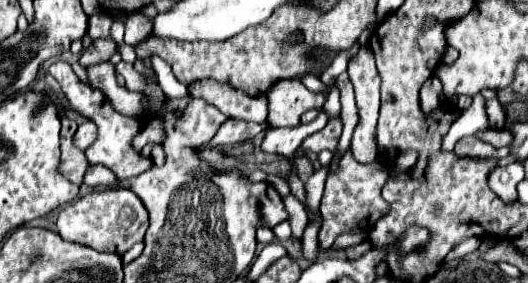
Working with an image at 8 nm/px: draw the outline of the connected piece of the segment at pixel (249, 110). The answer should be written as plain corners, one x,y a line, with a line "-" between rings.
213,79
191,83
189,95
207,99
211,105
215,105
219,111
223,111
227,117
233,117
233,119
263,123
263,119
267,117
265,95
251,97
251,95
245,95
243,91
231,91
221,83
213,83

